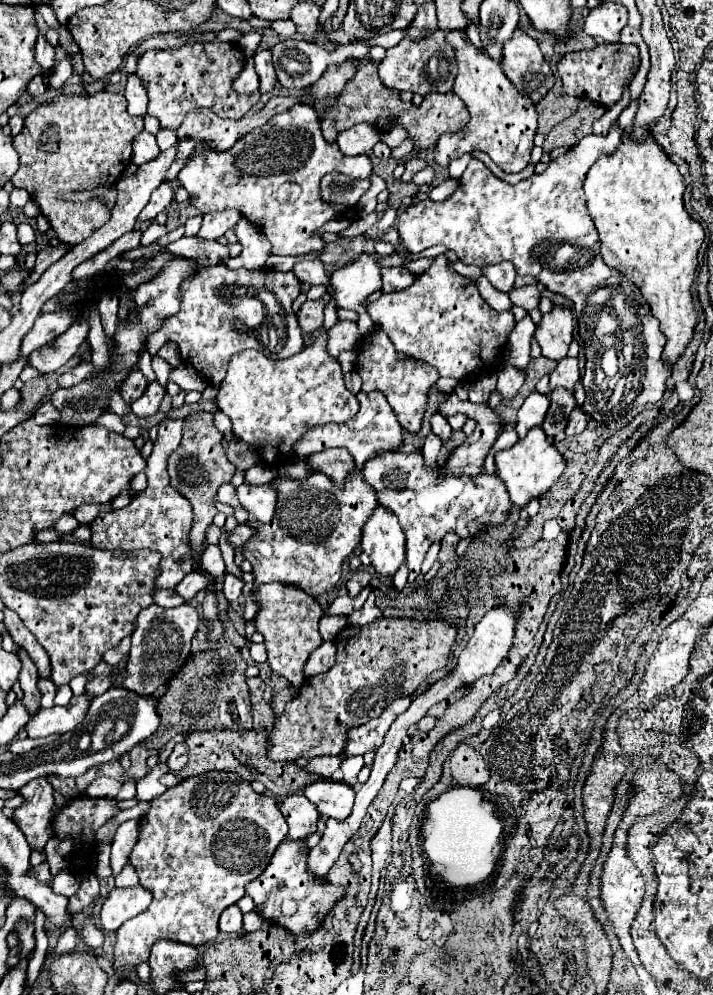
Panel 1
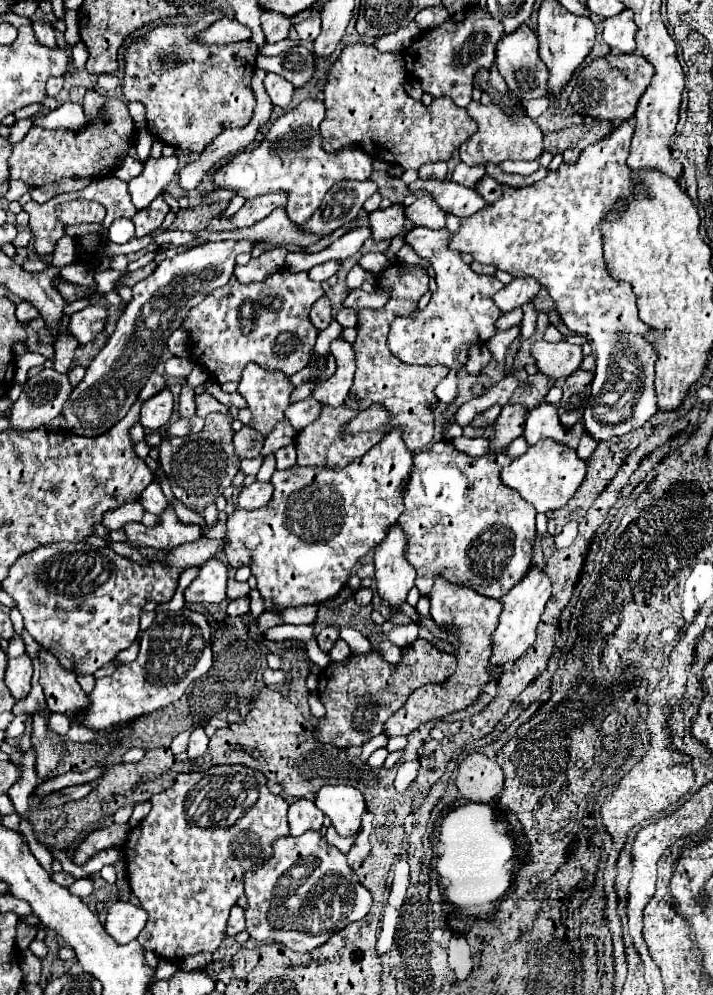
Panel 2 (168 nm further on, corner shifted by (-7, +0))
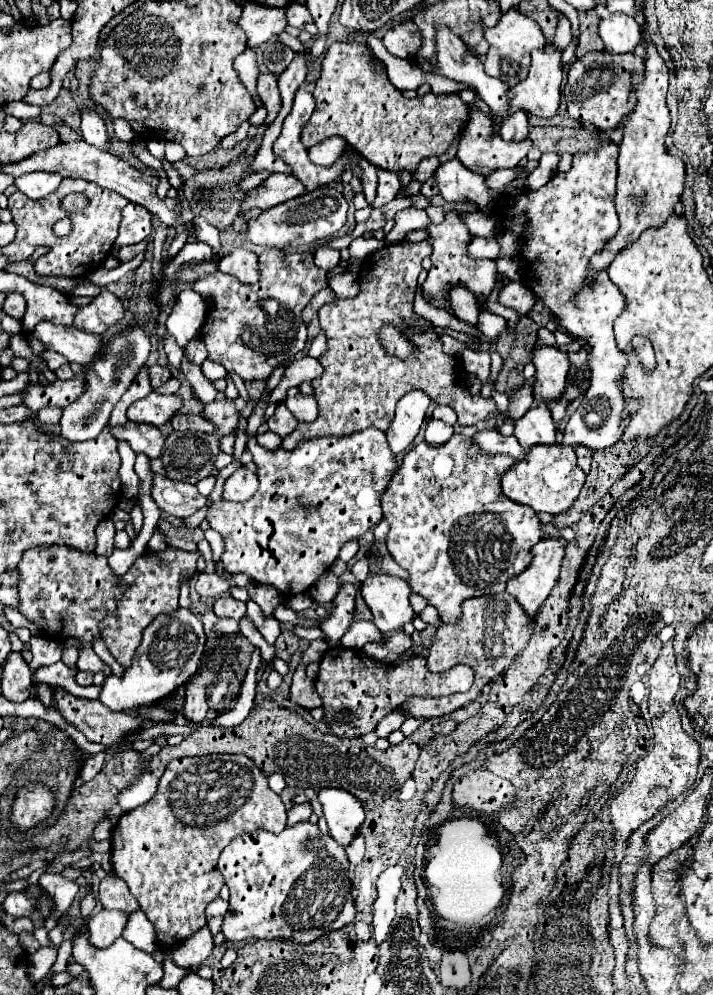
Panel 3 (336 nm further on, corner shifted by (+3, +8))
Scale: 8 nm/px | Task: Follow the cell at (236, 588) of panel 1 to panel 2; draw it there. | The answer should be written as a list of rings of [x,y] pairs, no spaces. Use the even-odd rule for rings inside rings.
[[[238,598],[238,600],[230,600],[228,608],[226,608],[226,614],[230,618],[234,616],[244,616],[250,612],[250,600],[248,598]]]

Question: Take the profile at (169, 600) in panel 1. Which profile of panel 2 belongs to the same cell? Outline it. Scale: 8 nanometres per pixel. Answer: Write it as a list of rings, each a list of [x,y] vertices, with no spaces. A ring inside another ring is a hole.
[[[210,558],[200,568],[198,578],[184,590],[184,600],[200,604],[220,604],[226,598],[226,580],[228,568],[218,558]]]

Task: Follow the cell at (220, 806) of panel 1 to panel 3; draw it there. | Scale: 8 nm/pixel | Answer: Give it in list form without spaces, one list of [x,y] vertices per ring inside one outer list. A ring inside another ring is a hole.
[[[212,754],[196,758],[172,760],[158,782],[158,790],[146,804],[120,816],[112,832],[112,868],[120,876],[148,920],[154,924],[160,950],[172,950],[200,928],[206,926],[204,910],[224,886],[224,876],[218,870],[218,856],[240,834],[256,828],[282,832],[286,828],[286,806],[276,792],[268,788],[262,770],[242,754]]]

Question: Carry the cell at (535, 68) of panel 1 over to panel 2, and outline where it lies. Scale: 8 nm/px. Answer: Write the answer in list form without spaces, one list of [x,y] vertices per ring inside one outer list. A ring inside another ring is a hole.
[[[526,24],[516,28],[514,32],[506,34],[496,48],[496,66],[502,78],[508,84],[508,90],[522,100],[530,98],[544,98],[546,96],[546,66],[538,56],[538,38],[536,32],[530,30]]]

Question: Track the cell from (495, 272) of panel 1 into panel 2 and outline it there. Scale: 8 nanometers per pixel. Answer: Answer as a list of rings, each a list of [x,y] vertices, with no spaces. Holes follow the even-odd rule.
[[[514,278],[508,286],[494,294],[494,302],[502,312],[510,312],[514,308],[522,308],[524,304],[534,302],[540,284],[534,278]]]

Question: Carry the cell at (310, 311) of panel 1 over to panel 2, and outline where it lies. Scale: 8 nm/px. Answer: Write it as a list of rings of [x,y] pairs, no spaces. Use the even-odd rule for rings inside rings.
[[[322,296],[322,298],[312,306],[312,310],[310,310],[310,320],[312,320],[312,324],[316,326],[316,330],[324,330],[324,328],[330,326],[332,316],[330,316],[330,300],[328,300],[328,296]]]

